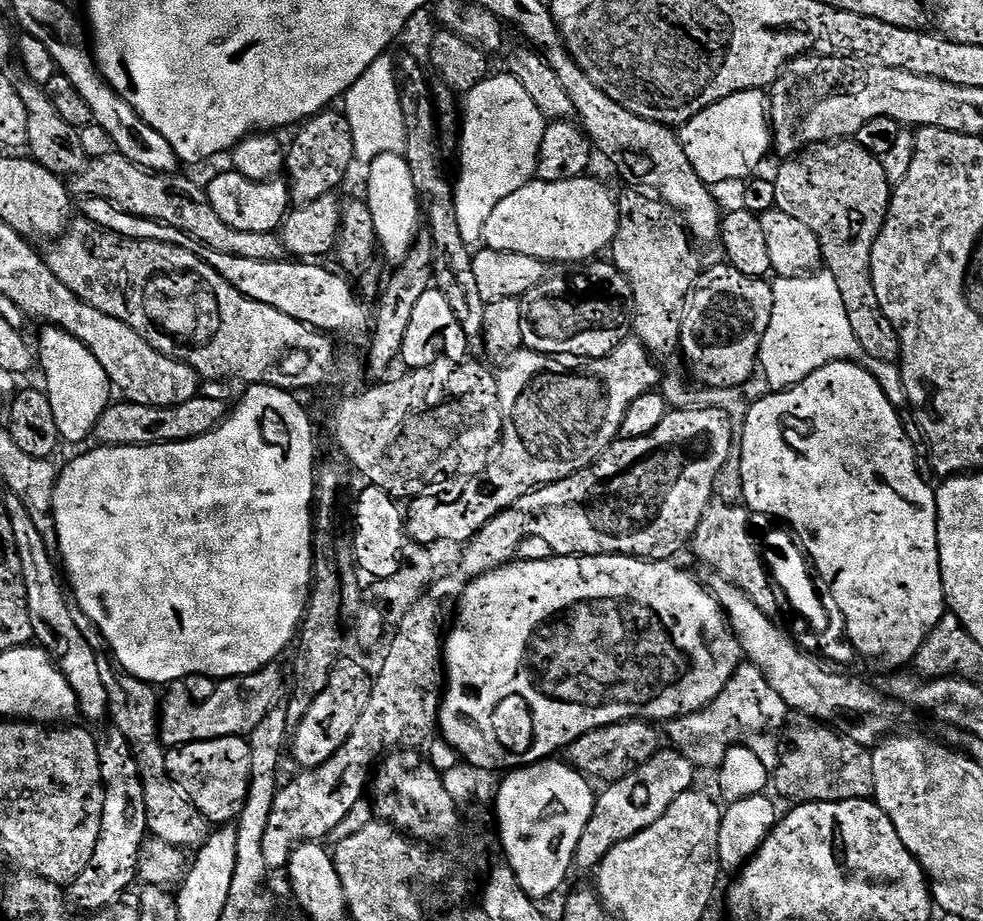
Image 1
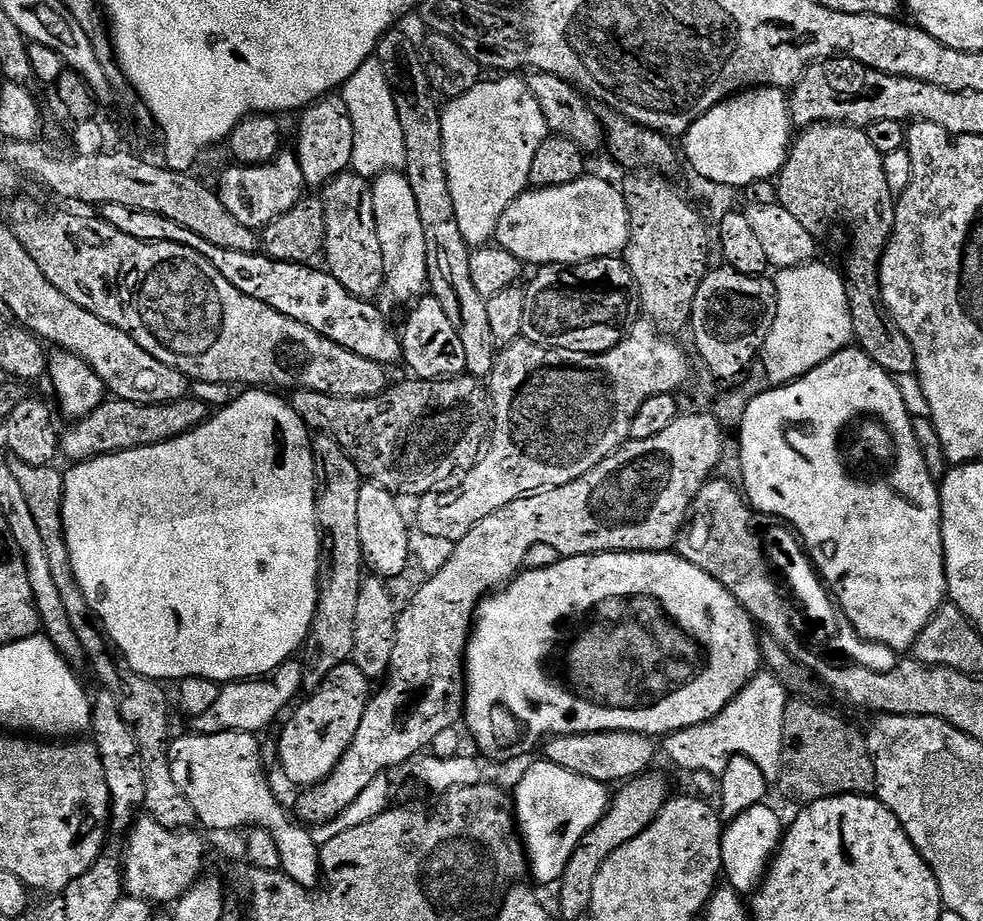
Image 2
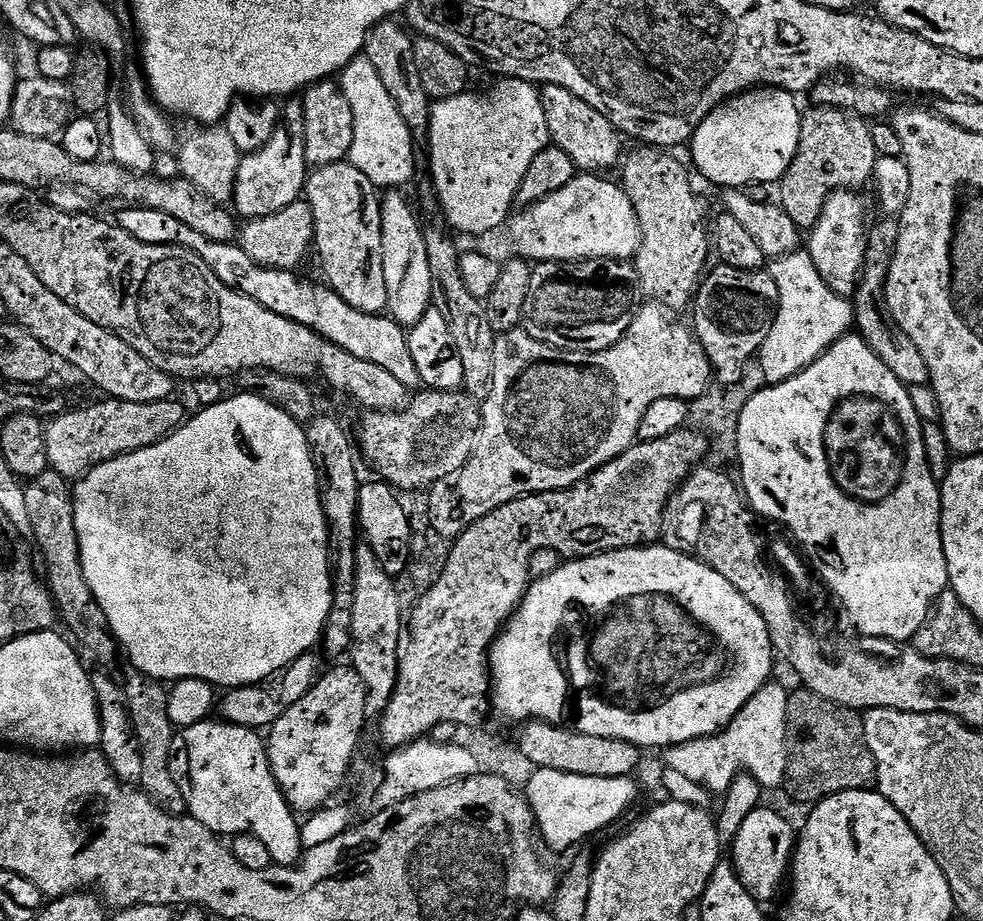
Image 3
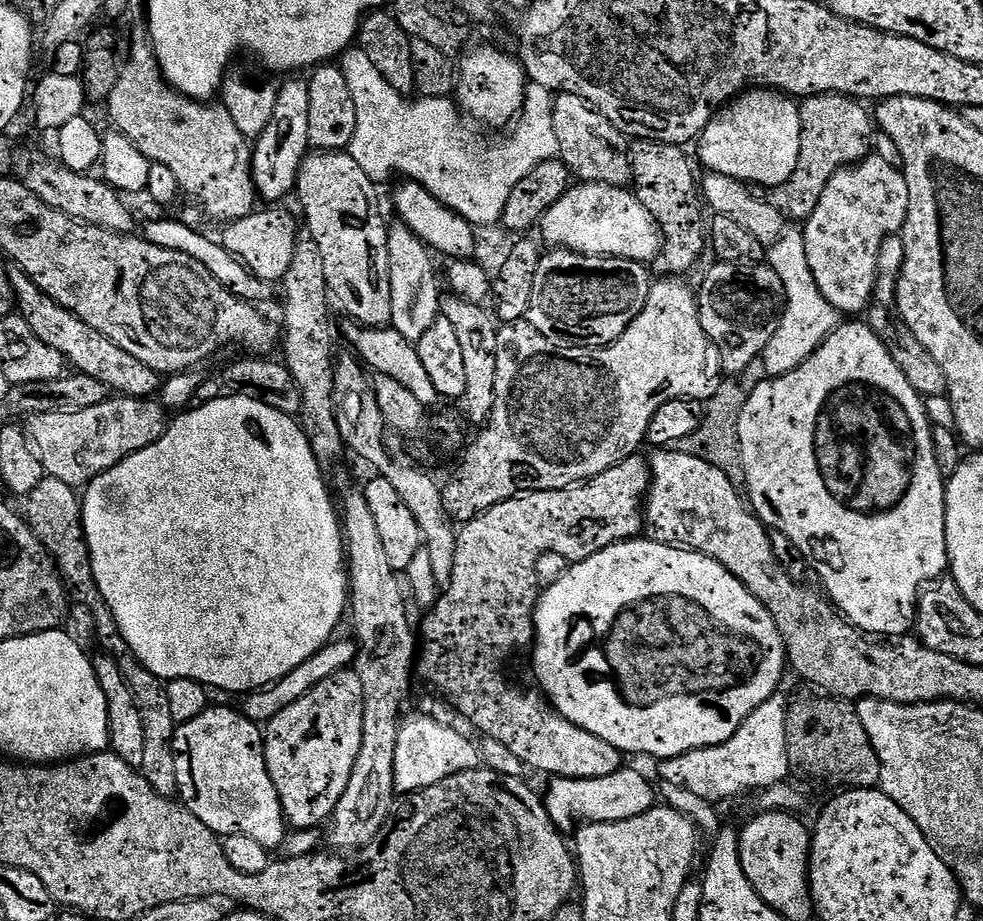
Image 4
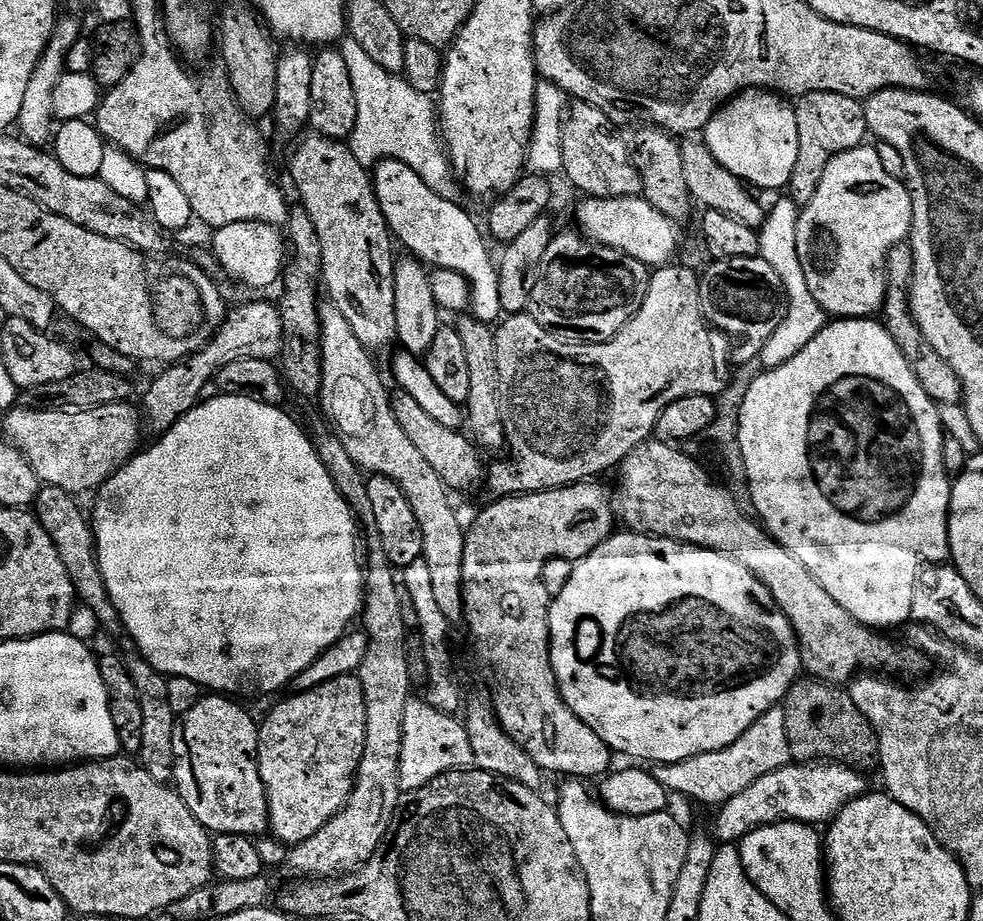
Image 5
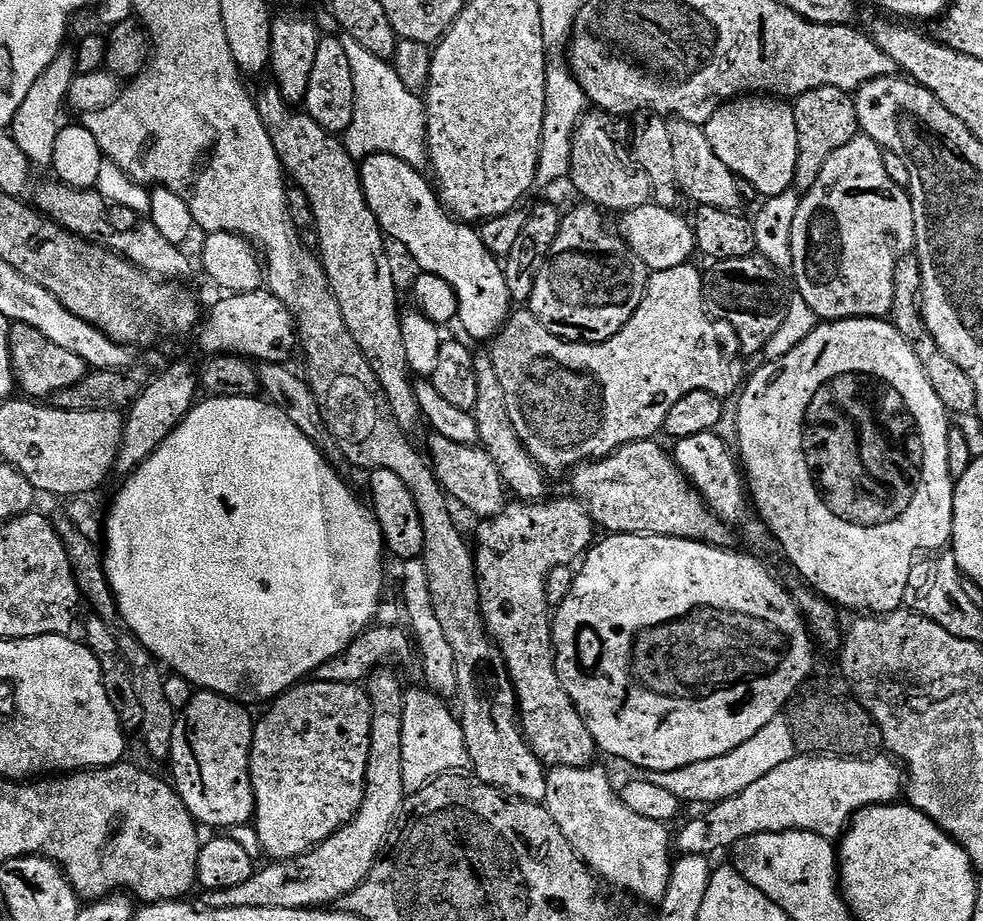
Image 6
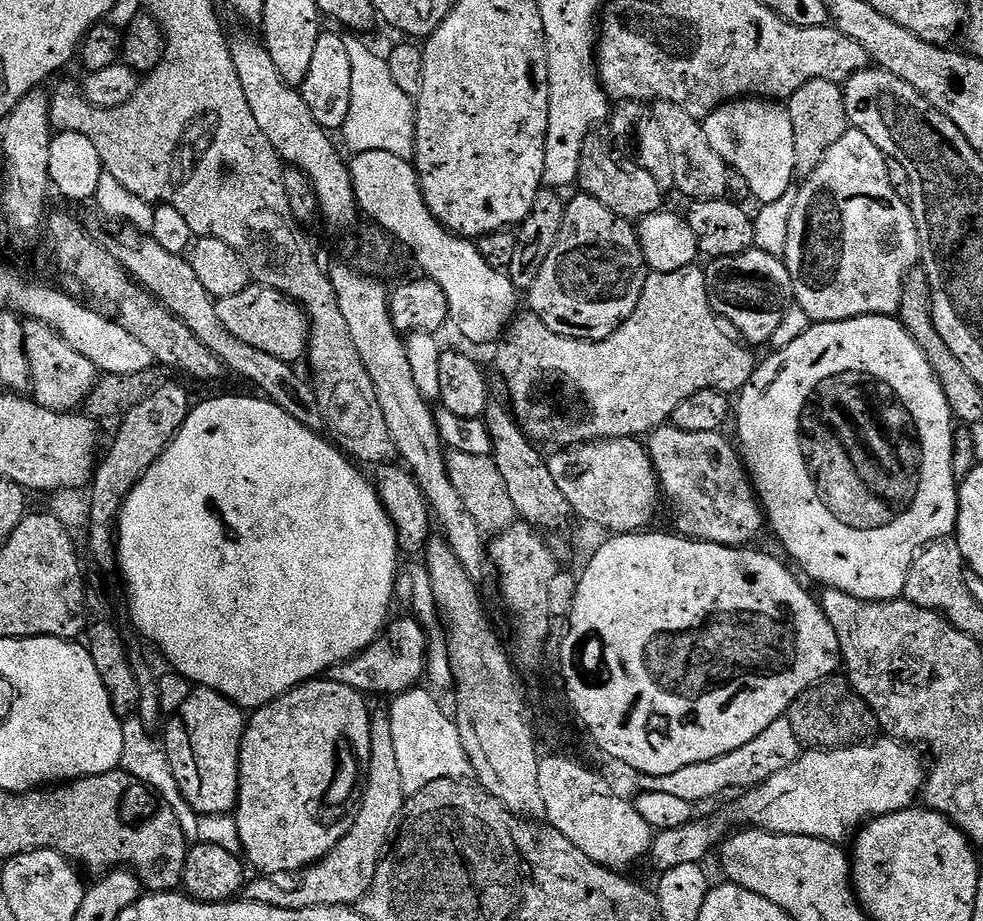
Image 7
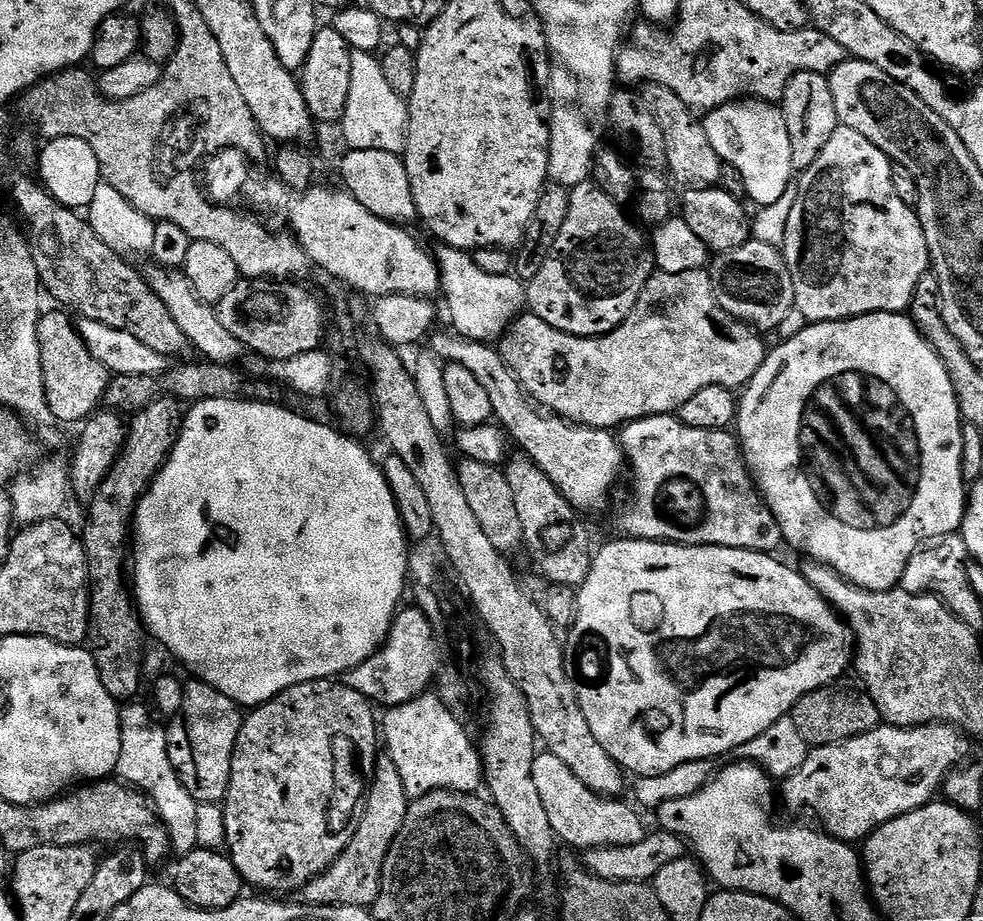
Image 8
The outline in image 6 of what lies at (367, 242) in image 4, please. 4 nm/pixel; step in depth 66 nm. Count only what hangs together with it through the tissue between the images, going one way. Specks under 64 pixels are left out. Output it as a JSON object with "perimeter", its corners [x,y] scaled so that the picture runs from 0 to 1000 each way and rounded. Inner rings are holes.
{"perimeter":[[[273,93],[266,104],[259,105],[259,111],[290,188],[315,215],[321,238],[319,256],[326,260],[323,278],[348,332],[348,345],[352,345],[360,371],[364,371],[372,393],[376,393],[376,402],[380,402],[389,419],[397,450],[401,450],[407,465],[418,467],[423,459],[428,459],[429,453],[413,393],[413,376],[409,376],[408,340],[403,339],[403,304],[391,270],[391,251],[385,245],[385,237],[380,237],[368,206],[364,176],[350,162],[345,147],[328,141],[312,122],[291,112],[281,94]]]}

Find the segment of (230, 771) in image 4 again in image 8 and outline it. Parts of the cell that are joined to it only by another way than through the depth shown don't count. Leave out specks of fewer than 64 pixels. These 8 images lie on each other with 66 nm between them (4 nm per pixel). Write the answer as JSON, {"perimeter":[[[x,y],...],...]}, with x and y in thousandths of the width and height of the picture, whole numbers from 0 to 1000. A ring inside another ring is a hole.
{"perimeter":[[[196,737],[187,743],[187,761],[182,776],[174,779],[170,787],[173,827],[189,858],[199,868],[200,874],[223,874],[234,853],[234,836],[238,810],[246,785],[246,770],[230,754],[218,745]]]}

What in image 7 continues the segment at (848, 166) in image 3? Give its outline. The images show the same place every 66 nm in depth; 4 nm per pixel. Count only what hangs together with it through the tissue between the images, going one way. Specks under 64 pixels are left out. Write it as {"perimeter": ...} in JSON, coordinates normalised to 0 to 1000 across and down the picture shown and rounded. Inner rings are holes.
{"perimeter":[[[825,87],[801,105],[800,116],[804,124],[804,137],[808,137],[810,191],[821,193],[832,185],[836,172],[840,172],[840,163],[844,163],[844,159],[863,143],[865,136],[859,114],[859,97],[843,87]]]}

